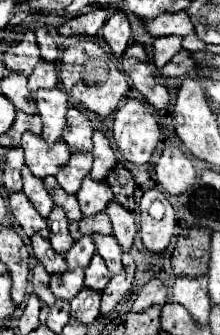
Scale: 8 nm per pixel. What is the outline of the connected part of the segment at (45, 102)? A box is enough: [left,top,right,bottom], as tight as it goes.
[34,88,68,144]

